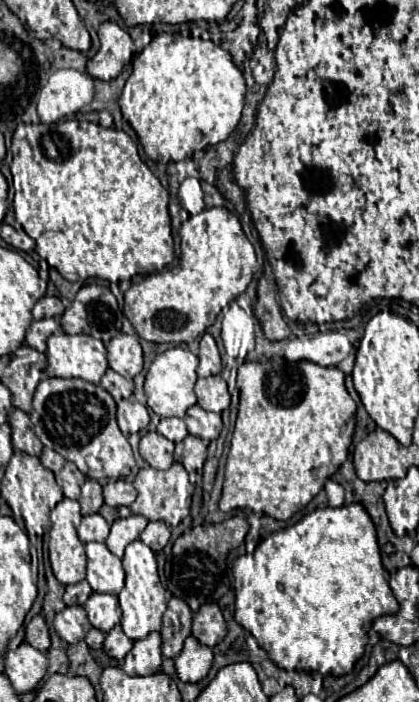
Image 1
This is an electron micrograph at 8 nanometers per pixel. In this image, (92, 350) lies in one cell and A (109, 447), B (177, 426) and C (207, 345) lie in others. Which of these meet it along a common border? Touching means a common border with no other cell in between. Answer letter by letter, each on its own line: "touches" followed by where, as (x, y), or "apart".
A: touches (73, 377)
B: apart
C: apart

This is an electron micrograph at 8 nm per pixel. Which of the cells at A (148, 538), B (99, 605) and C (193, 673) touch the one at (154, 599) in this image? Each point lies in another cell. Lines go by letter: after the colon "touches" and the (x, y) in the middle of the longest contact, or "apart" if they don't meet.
A: touches (147, 545)
B: touches (120, 608)
C: apart

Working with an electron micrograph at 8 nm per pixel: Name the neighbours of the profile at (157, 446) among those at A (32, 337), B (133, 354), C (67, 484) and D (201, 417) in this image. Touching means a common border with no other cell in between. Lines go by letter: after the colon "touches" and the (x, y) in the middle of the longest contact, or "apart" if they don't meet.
A: apart
B: apart
C: apart
D: apart

